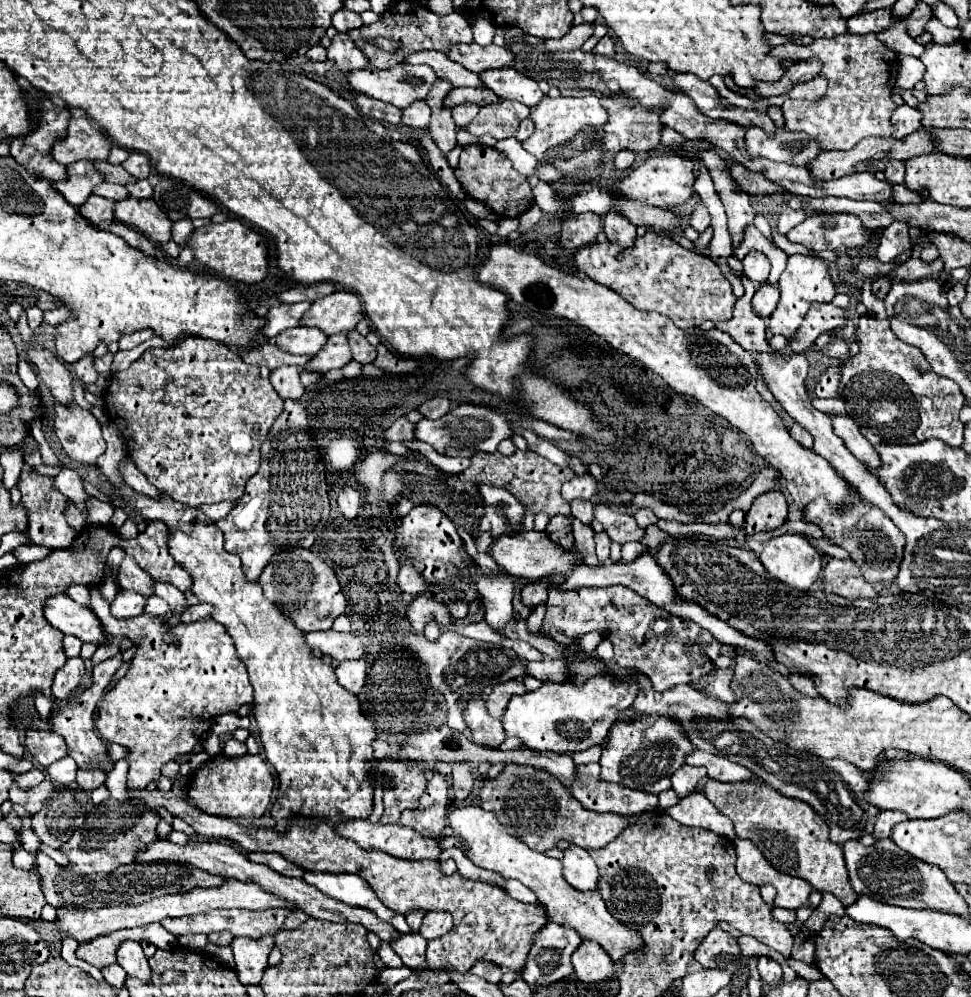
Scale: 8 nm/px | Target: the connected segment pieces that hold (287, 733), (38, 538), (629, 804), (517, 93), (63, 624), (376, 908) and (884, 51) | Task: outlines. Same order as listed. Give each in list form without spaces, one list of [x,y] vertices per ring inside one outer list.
[[[115,485],[113,493],[121,497],[131,509],[137,509],[143,521],[161,521],[167,527],[169,553],[177,565],[181,565],[191,575],[191,593],[199,601],[213,605],[211,617],[227,627],[241,661],[247,665],[251,683],[255,687],[253,715],[259,727],[259,737],[263,741],[263,751],[279,775],[279,795],[271,807],[271,817],[275,821],[289,817],[317,817],[331,819],[335,825],[349,819],[367,819],[373,811],[373,781],[369,779],[369,761],[375,761],[371,745],[377,739],[377,729],[363,715],[357,695],[349,693],[337,683],[335,669],[313,655],[309,645],[305,645],[305,633],[297,631],[289,617],[283,617],[277,605],[273,605],[273,601],[263,595],[261,585],[257,581],[247,581],[241,569],[241,559],[225,551],[223,533],[213,521],[209,521],[209,517],[197,513],[197,509],[173,501],[163,491],[159,491],[159,499],[151,499],[129,489],[129,485]]]
[[[25,465],[17,485],[23,493],[21,503],[23,503],[23,507],[27,509],[27,515],[29,515],[29,529],[27,529],[29,539],[35,545],[47,545],[51,549],[67,549],[73,543],[73,539],[77,537],[77,533],[65,521],[67,497],[61,495],[57,489],[53,489],[53,477],[43,477],[43,475],[35,473],[33,467]]]
[[[599,763],[575,765],[575,781],[569,791],[585,809],[597,813],[633,815],[653,811],[659,805],[657,795],[601,781]]]
[[[513,67],[483,71],[481,81],[485,81],[485,87],[495,91],[501,99],[515,99],[527,107],[537,105],[543,97],[537,81],[515,71]]]
[[[57,595],[43,605],[45,619],[65,635],[79,637],[81,641],[91,641],[101,645],[105,639],[103,627],[89,607],[77,605],[69,595]]]
[[[305,871],[303,879],[309,885],[317,887],[321,893],[325,893],[337,901],[343,901],[343,903],[349,903],[355,907],[365,907],[365,909],[377,913],[377,917],[381,921],[391,923],[399,933],[413,933],[405,921],[405,915],[395,913],[389,907],[385,907],[377,899],[373,889],[369,889],[367,881],[357,877],[357,875],[349,875],[349,873],[347,875],[329,875],[329,873]]]
[[[843,33],[837,35],[833,39],[815,39],[811,45],[795,45],[795,43],[785,43],[775,47],[775,57],[779,59],[793,59],[793,61],[803,61],[809,57],[817,57],[823,61],[823,71],[821,75],[825,75],[829,79],[829,87],[825,97],[817,99],[817,101],[785,101],[783,103],[783,117],[785,117],[785,129],[787,131],[803,131],[809,133],[809,137],[813,137],[813,141],[821,141],[823,149],[851,149],[855,147],[861,139],[865,137],[891,137],[893,133],[893,125],[889,121],[895,103],[891,101],[891,91],[895,87],[895,79],[897,79],[897,55],[887,49],[881,41],[877,41],[875,33],[867,33],[867,35],[851,35],[851,33]]]

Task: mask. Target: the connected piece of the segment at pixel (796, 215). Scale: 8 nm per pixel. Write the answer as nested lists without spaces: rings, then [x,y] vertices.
[[[787,203],[781,207],[779,217],[777,217],[777,229],[779,233],[789,233],[789,229],[793,229],[795,225],[799,225],[803,219],[807,217],[807,213],[803,209],[791,209]]]

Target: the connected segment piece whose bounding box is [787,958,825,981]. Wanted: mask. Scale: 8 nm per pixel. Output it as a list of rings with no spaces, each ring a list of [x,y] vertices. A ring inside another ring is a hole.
[[[788,958],[787,963],[791,965],[791,969],[793,969],[799,977],[803,977],[803,979],[807,979],[807,981],[819,981],[819,979],[825,977],[825,975],[819,973],[819,969],[817,969],[815,965],[807,965],[807,963],[795,961],[793,958]]]

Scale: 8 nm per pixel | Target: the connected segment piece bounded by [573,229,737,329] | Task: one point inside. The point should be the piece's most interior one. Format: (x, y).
(656, 274)

